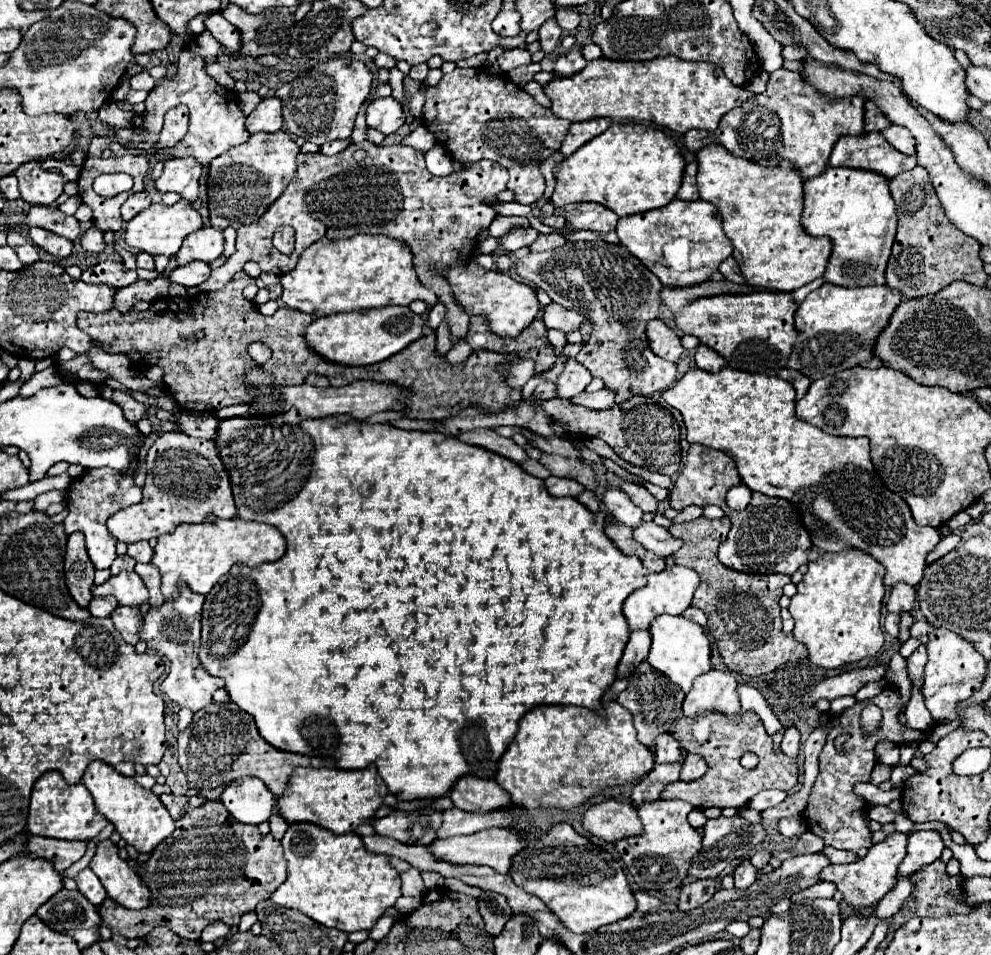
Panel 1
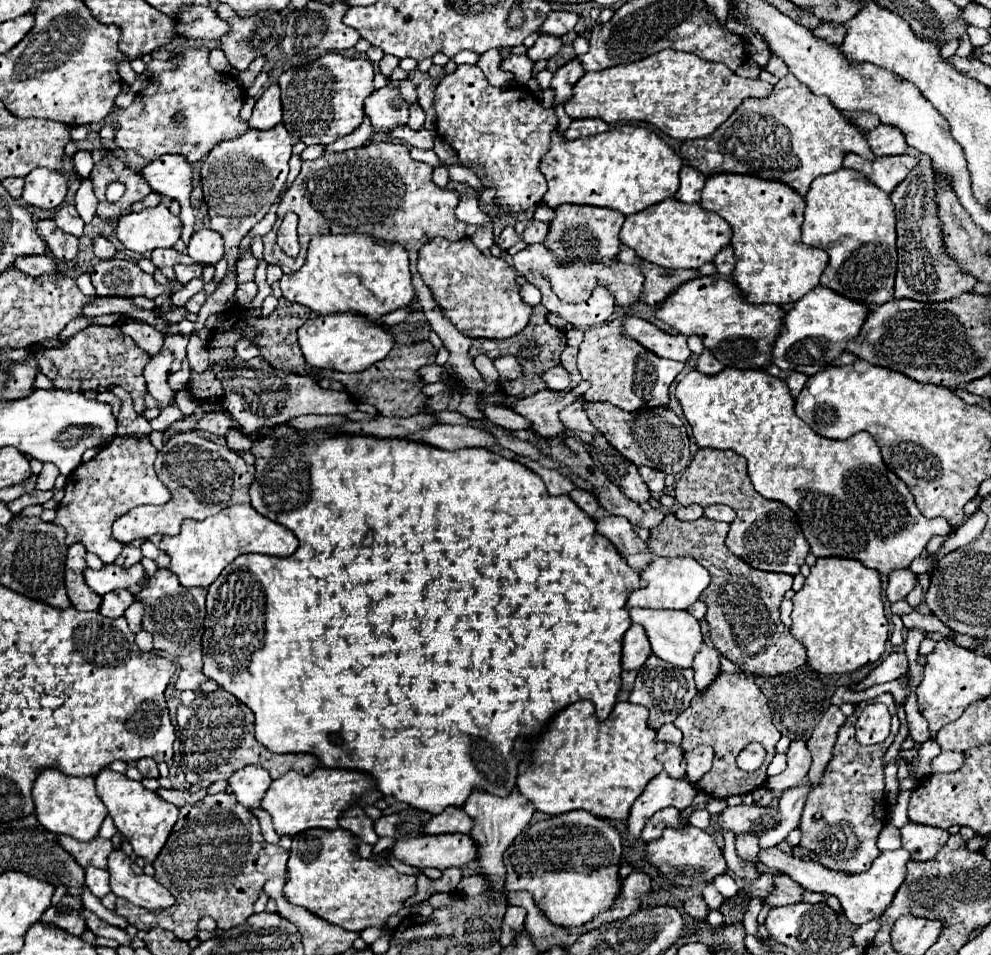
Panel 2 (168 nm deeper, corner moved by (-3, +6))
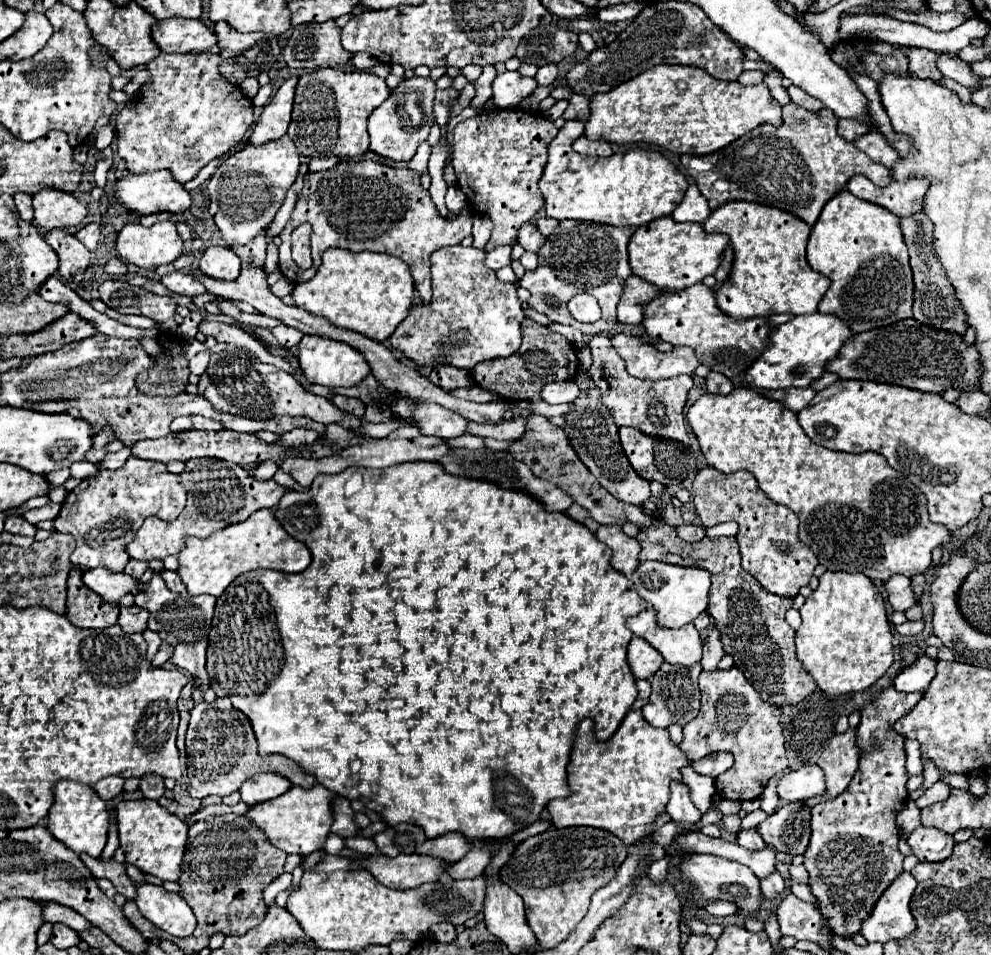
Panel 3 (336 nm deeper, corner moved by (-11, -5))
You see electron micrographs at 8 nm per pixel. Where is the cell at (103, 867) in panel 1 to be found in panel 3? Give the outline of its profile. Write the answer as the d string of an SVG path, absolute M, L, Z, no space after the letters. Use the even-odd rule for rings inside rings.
M146 881L134 885L136 885L134 903L148 921L176 937L192 935L196 927L196 917L188 903L180 899L180 895L168 893L166 889Z

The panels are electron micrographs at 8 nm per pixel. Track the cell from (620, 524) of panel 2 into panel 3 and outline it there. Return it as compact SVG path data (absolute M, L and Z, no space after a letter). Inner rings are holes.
M602 525L600 531L594 533L602 543L612 549L612 567L630 577L640 565L640 543L628 537L622 527L616 525Z

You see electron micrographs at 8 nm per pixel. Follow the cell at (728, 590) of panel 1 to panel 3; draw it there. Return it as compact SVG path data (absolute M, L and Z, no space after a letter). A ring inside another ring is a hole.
M658 523L648 529L640 529L638 541L642 545L640 561L664 561L674 565L702 567L712 573L712 595L708 613L720 631L724 651L732 655L734 667L738 667L762 699L774 705L794 705L816 689L812 675L798 661L794 649L794 631L784 619L784 613L792 607L790 597L780 597L766 591L750 573L740 565L738 541L734 537L704 537L702 541L688 543L676 535L676 529Z

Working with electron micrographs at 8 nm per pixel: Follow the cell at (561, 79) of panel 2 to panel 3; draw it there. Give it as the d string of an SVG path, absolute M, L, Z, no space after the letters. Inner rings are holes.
M568 119L548 145L548 163L540 179L540 191L546 199L546 215L558 221L578 219L608 223L616 227L640 227L652 219L670 215L682 203L688 181L678 167L658 151L630 149L610 157L584 157L572 149L572 143L584 134L585 123Z

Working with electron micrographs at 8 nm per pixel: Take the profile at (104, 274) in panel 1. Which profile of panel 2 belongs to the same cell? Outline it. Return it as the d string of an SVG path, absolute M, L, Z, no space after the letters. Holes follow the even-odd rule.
M100 260L92 272L92 284L98 296L146 296L154 300L156 296L164 294L166 288L154 282L154 278L140 270L140 266L132 260Z

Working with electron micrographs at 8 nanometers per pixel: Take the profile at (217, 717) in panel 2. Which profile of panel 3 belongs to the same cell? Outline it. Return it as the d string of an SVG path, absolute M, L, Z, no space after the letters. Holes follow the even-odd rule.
M216 699L214 703L200 703L190 711L190 725L186 731L186 749L188 749L188 791L196 799L206 795L230 795L240 789L242 781L258 773L278 773L286 777L292 785L310 789L316 779L296 767L284 755L262 757L256 751L256 737L246 715L232 707L228 699Z

